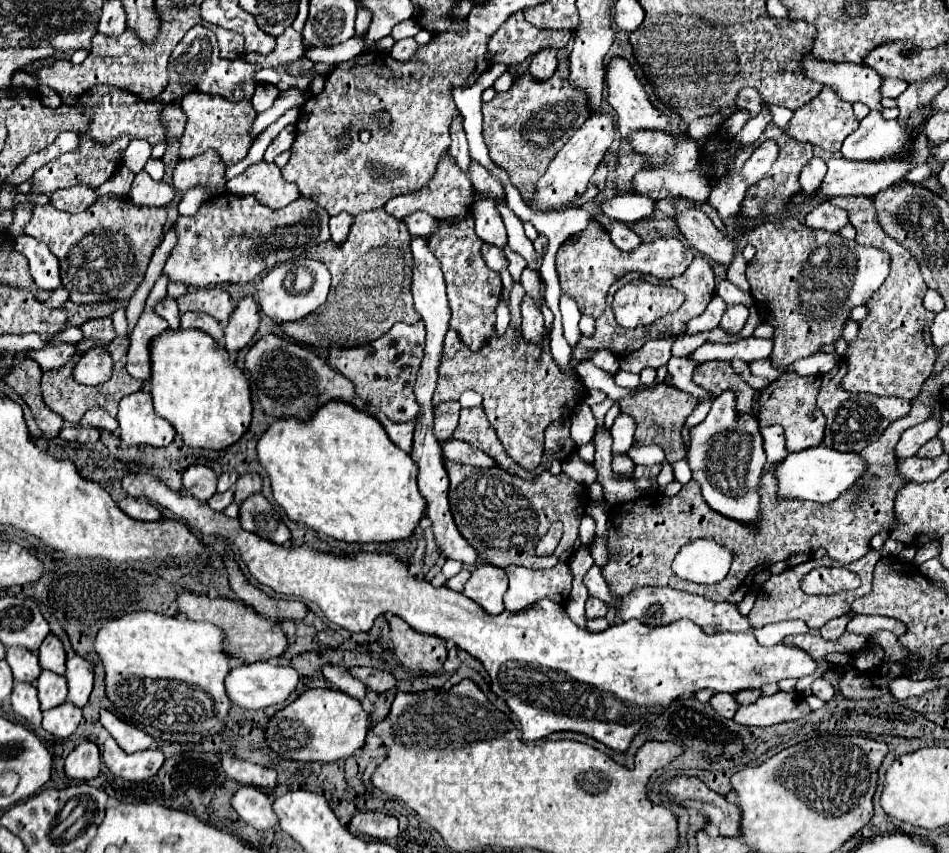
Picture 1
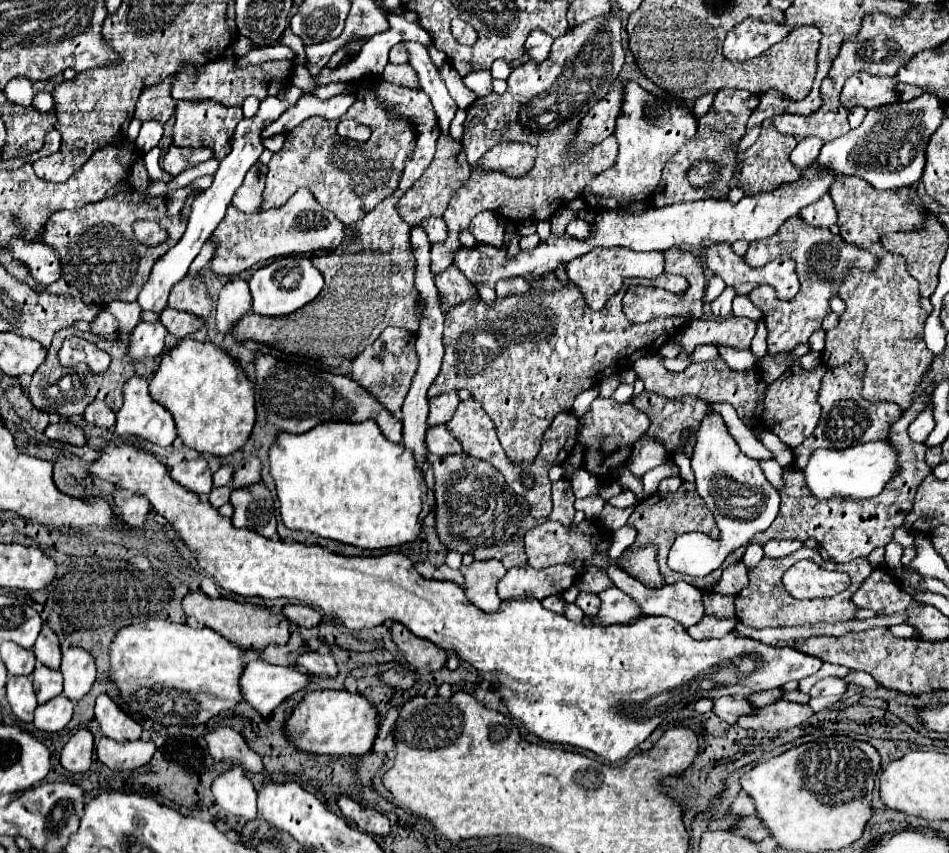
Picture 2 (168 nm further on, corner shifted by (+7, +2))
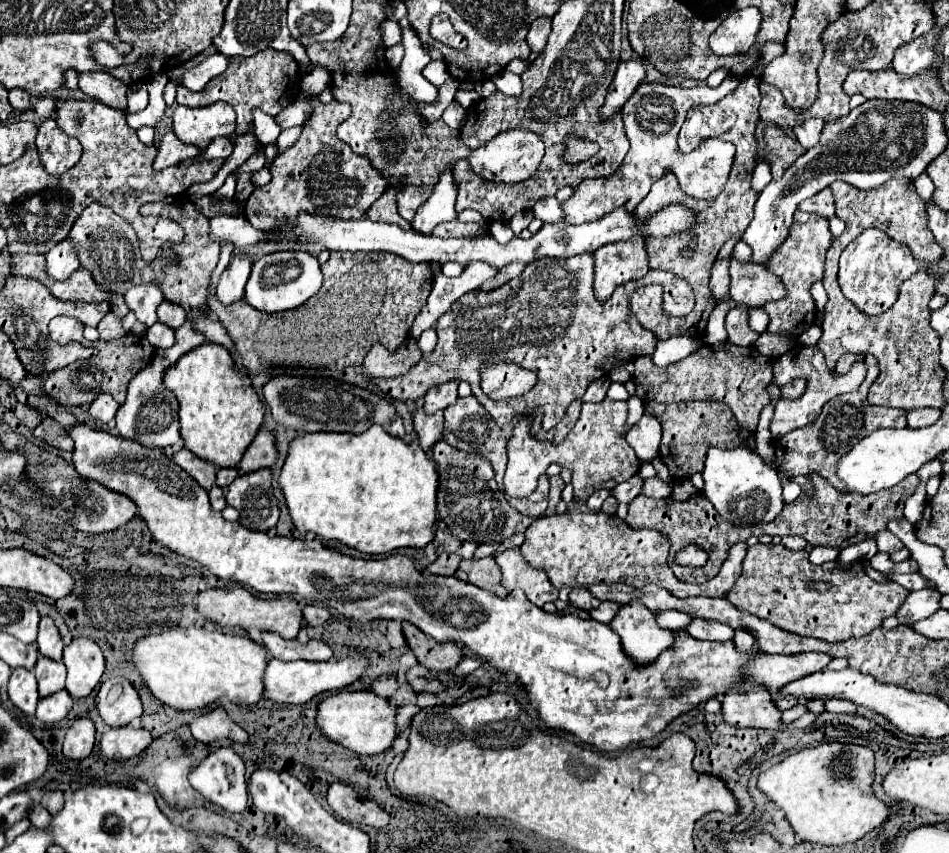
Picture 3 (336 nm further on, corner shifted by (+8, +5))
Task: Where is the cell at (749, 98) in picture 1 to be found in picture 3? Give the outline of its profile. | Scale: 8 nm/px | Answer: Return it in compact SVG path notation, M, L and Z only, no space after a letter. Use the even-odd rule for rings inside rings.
M754 76L742 78L738 88L734 92L730 92L728 96L724 96L722 100L718 100L716 104L696 106L694 110L690 110L690 114L686 116L686 122L679 132L677 142L682 153L693 151L706 138L722 138L722 140L728 140L736 146L730 178L728 178L724 190L720 192L720 196L716 196L712 200L694 200L680 190L674 174L670 170L666 170L664 178L660 178L652 186L648 196L634 210L634 214L638 214L638 218L650 218L650 214L662 210L662 206L678 202L678 204L684 204L688 210L694 210L700 218L698 226L694 226L694 230L690 230L690 234L678 234L678 238L646 238L646 252L648 252L650 268L652 270L656 270L656 268L668 270L668 272L688 280L688 284L692 286L694 296L696 296L696 306L688 316L684 316L684 318L668 317L662 314L662 288L646 286L646 288L636 290L634 314L642 326L644 326L644 322L650 322L650 320L654 322L654 318L656 318L658 326L650 326L650 330L654 332L654 336L658 336L658 340L666 340L672 336L702 338L706 332L708 316L718 302L714 298L714 294L710 294L710 288L708 288L712 262L716 260L716 254L722 248L722 244L732 236L742 236L754 216L754 202L758 198L758 192L752 190L750 180L752 180L752 172L754 172L756 158L758 158L758 142L754 138L756 124L760 120L758 106L760 106L758 78L754 78Z

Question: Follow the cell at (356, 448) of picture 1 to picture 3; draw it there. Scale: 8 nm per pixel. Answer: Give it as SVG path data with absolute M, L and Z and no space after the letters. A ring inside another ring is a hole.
M372 424L364 434L318 432L302 434L290 444L280 486L298 532L314 532L322 538L340 540L366 554L388 554L396 548L426 548L434 540L438 472L432 458L418 442L406 444Z

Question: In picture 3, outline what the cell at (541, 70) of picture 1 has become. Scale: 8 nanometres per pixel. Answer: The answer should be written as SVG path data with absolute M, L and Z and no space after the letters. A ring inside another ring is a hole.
M536 18L528 32L528 46L532 48L534 54L540 54L544 50L548 34L550 34L550 18Z

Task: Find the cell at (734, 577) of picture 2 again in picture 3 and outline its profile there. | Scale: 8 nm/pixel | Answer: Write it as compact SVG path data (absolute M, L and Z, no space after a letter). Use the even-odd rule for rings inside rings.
M568 510L566 514L540 516L526 530L526 542L522 544L522 556L534 568L542 568L554 588L562 586L590 586L590 584L612 584L624 582L634 588L642 588L650 582L666 588L678 598L688 596L712 596L724 598L726 592L738 580L742 572L742 560L746 556L746 542L736 542L729 550L716 578L704 584L678 582L668 566L670 540L658 530L634 530L616 514L592 512L592 510Z

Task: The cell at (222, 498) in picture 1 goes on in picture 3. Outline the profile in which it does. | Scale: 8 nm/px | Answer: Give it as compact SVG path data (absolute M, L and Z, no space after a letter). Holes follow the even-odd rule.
M214 486L214 488L210 490L210 504L212 504L212 508L214 508L214 510L218 510L218 512L222 512L222 510L226 508L224 490L222 490L220 486Z

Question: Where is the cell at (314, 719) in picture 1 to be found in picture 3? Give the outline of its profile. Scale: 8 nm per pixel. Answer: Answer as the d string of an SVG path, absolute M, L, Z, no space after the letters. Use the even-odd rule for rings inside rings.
M342 690L324 698L318 706L316 722L324 736L328 736L332 742L342 744L344 748L356 754L382 754L388 748L392 748L392 742L398 736L396 708L390 706L386 698L370 690L362 690L362 692Z

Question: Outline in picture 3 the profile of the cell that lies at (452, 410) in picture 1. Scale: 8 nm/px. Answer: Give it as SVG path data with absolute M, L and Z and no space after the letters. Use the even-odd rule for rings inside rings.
M442 382L442 386L432 386L424 396L424 412L434 414L436 410L444 410L454 404L458 398L458 382Z

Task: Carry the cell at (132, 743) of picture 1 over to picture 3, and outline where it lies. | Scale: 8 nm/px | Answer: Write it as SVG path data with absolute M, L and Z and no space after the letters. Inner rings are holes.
M110 678L100 686L96 706L108 726L126 726L142 716L142 702L138 692L126 678Z

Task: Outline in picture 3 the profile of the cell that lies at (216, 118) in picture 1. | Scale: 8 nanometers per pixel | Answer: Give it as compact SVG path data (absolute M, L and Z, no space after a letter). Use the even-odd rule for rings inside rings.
M216 102L204 108L176 106L172 128L184 144L194 144L204 150L216 136L228 136L234 132L236 114L226 102Z

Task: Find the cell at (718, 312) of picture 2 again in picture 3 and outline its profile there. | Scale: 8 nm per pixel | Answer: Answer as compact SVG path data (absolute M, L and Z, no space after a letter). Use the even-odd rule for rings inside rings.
M730 258L716 260L712 266L712 272L710 272L710 290L714 292L714 296L718 300L724 300L728 294L728 284L730 284L728 266L730 266Z

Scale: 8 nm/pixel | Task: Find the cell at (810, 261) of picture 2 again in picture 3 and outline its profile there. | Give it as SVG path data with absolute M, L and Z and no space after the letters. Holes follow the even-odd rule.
M798 210L794 214L794 224L790 230L790 236L776 250L776 254L772 256L772 260L768 264L768 270L772 274L776 274L786 286L786 296L782 300L770 302L764 306L764 310L770 314L768 332L798 336L800 332L804 332L814 322L816 306L814 306L814 300L810 294L810 286L816 280L822 280L824 258L826 258L828 248L830 248L830 230L828 230L826 218Z

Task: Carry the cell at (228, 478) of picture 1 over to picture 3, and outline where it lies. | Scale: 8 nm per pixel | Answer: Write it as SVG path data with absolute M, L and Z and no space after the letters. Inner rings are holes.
M218 468L216 484L218 484L220 488L226 488L236 476L238 476L238 470L236 470L236 468Z

